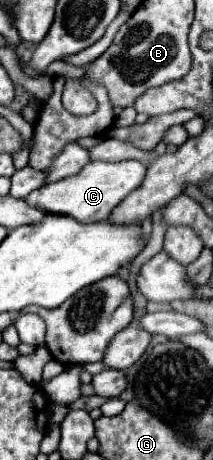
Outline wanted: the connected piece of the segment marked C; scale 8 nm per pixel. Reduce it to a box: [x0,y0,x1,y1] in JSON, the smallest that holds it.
[26,160,146,222]

